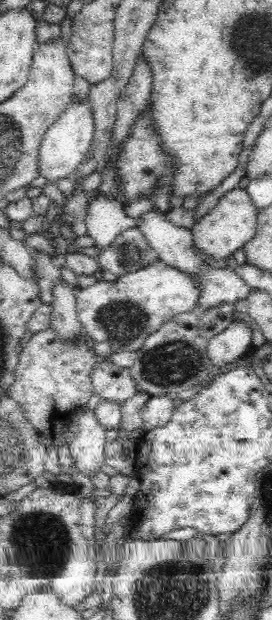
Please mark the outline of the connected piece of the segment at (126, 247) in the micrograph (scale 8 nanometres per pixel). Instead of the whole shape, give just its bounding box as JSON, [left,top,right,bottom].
[95,228,157,276]

